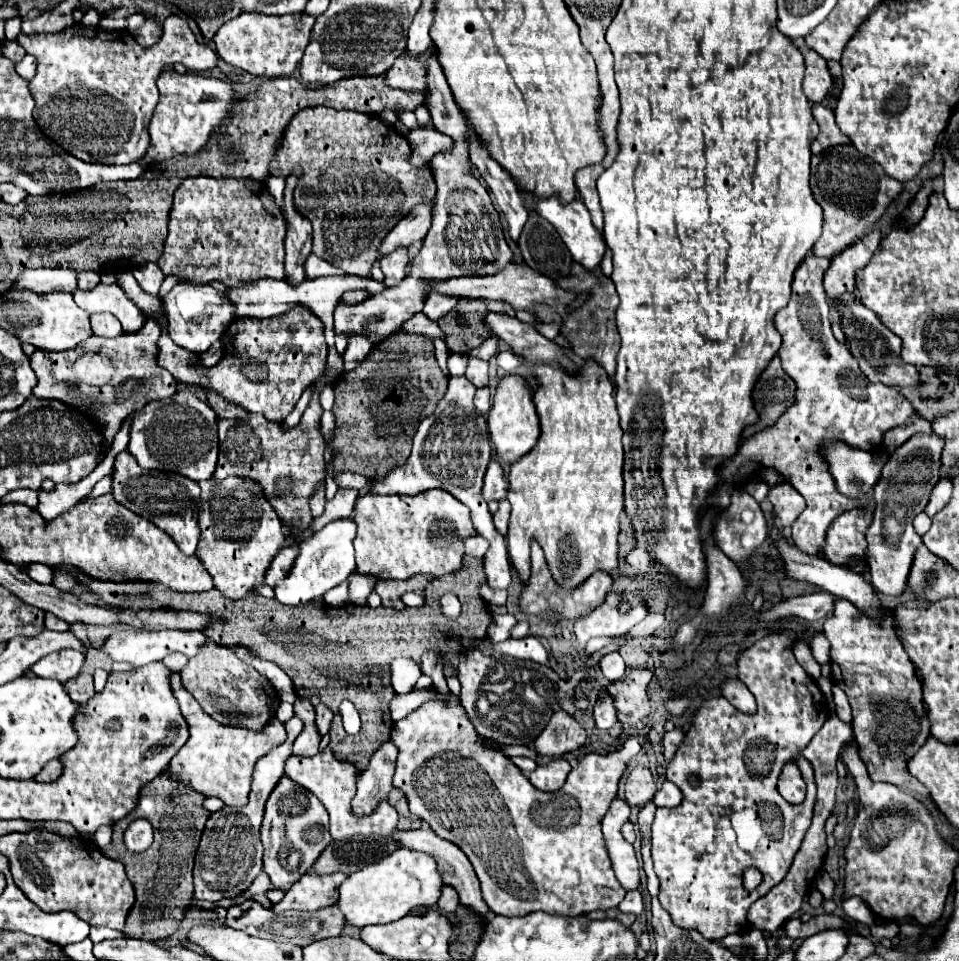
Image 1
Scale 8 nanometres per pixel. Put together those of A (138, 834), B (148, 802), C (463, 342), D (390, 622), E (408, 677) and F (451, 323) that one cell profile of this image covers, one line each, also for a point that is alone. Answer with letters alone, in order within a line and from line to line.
A
B
C F
D
E

